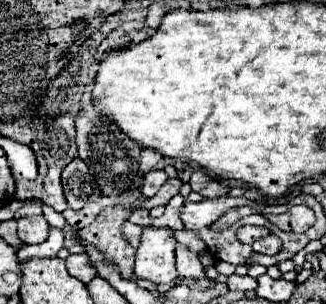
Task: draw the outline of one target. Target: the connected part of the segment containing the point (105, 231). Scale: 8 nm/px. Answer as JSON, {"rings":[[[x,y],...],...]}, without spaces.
{"rings":[[[123,207],[105,209],[97,215],[97,219],[79,231],[79,237],[87,243],[95,245],[103,257],[115,265],[123,279],[133,277],[133,261],[135,261],[135,249],[123,239],[121,235],[121,223],[129,217],[131,211]]]}

